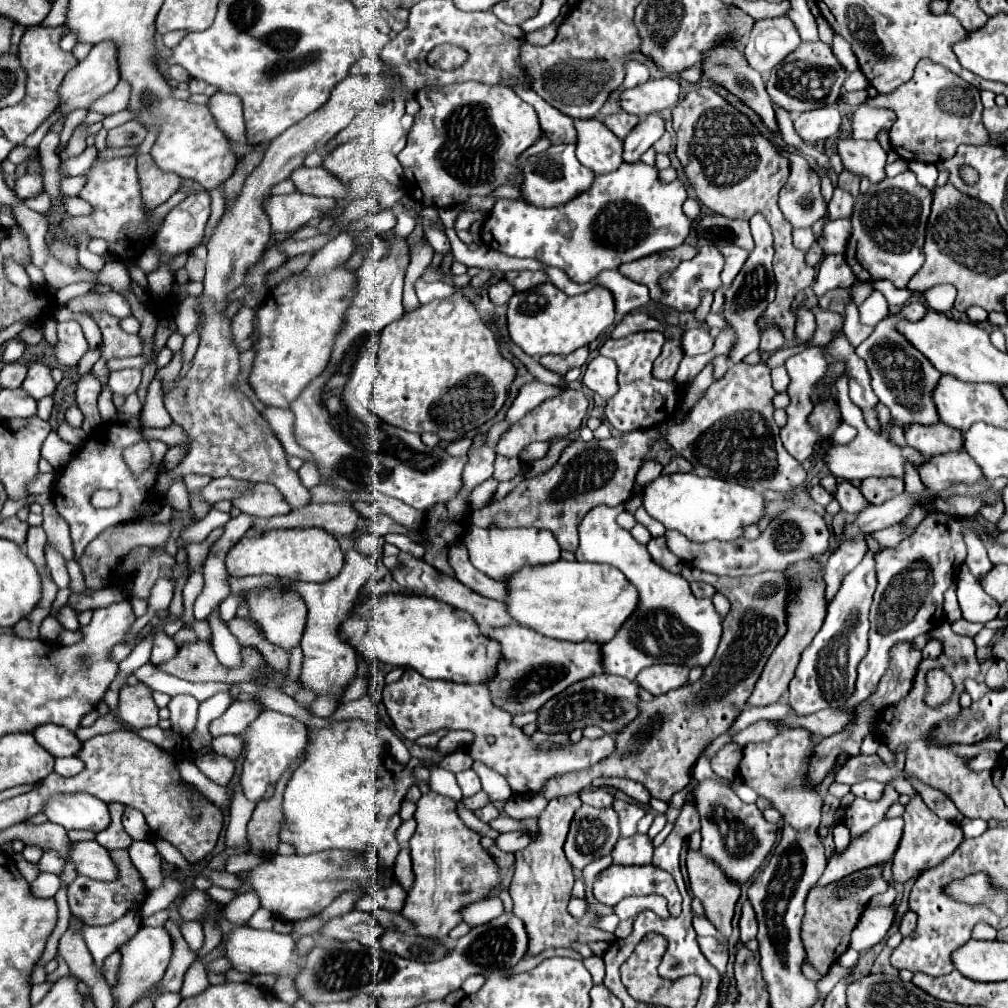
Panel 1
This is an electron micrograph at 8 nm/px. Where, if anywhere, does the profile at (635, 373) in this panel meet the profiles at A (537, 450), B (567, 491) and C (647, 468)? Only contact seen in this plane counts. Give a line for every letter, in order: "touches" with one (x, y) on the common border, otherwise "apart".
A: apart
B: touches (639, 429)
C: apart

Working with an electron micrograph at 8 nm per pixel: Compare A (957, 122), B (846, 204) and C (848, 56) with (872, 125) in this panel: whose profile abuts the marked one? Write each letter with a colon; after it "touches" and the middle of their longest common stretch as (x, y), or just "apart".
A: touches (884, 107)
B: apart
C: apart

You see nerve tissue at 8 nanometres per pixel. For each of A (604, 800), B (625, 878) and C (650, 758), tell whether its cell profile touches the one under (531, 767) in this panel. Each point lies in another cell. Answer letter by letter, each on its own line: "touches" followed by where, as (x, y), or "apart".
A: apart
B: apart
C: touches (583, 769)

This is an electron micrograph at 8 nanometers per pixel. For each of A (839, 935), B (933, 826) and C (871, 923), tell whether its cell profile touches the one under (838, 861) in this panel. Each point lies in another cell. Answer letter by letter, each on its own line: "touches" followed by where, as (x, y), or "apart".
A: touches (850, 874)
B: touches (902, 837)
C: apart

